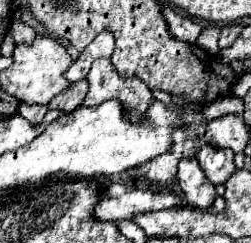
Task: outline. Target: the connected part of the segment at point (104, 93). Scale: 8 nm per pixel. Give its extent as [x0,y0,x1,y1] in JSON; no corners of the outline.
[84,58,154,114]

